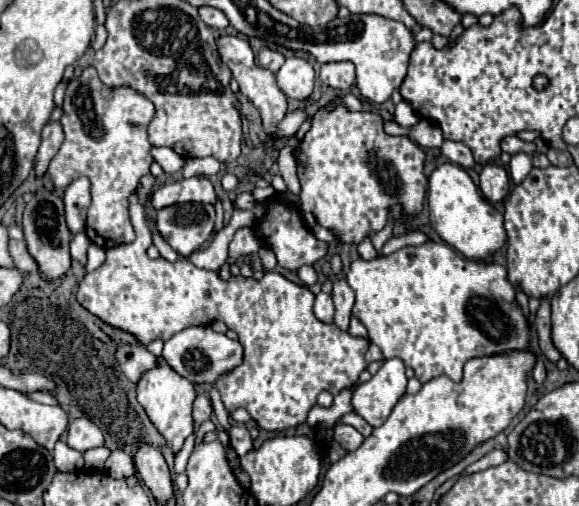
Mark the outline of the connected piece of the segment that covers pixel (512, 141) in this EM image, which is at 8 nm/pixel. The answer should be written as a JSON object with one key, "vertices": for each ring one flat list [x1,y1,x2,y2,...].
{"vertices":[[508,136,501,141,501,149,510,155,521,151,532,155,536,150,536,144,535,142,522,141,517,136]]}

